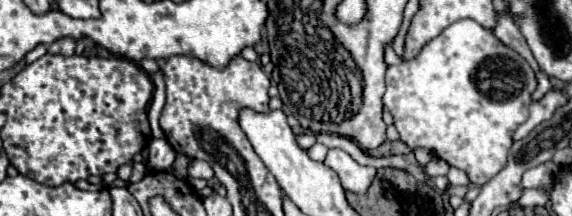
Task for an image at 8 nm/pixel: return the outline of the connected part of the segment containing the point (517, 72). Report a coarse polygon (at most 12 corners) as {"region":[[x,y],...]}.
{"region":[[466,18],[388,66],[410,150],[484,186],[528,118],[528,62]]}

